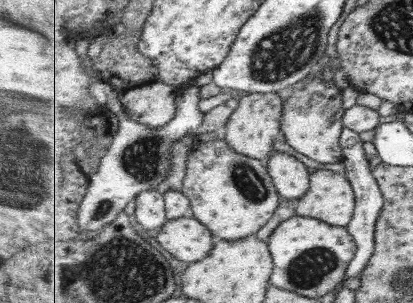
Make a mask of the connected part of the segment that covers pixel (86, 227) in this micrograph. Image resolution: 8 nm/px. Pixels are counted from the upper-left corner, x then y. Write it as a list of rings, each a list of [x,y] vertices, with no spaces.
[[[192,86],[187,90],[179,91],[176,99],[176,116],[166,122],[164,126],[148,126],[128,116],[126,109],[118,115],[120,117],[120,131],[113,136],[111,146],[106,155],[100,159],[96,173],[91,174],[91,185],[80,205],[78,215],[78,227],[83,233],[100,233],[102,227],[111,224],[114,219],[126,209],[128,203],[135,201],[144,191],[158,189],[162,185],[170,171],[172,171],[172,143],[182,141],[188,133],[193,134],[192,150],[198,150],[204,143],[212,143],[223,137],[226,124],[213,132],[194,134],[204,125],[204,112],[200,110],[198,87]]]

